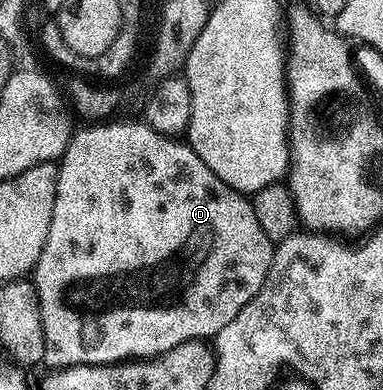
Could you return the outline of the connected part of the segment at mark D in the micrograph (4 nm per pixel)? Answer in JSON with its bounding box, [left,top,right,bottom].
[33,122,275,370]

